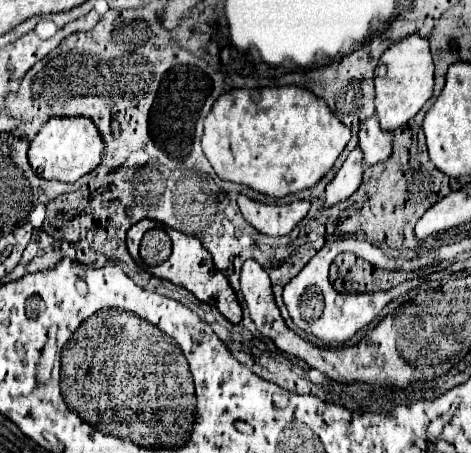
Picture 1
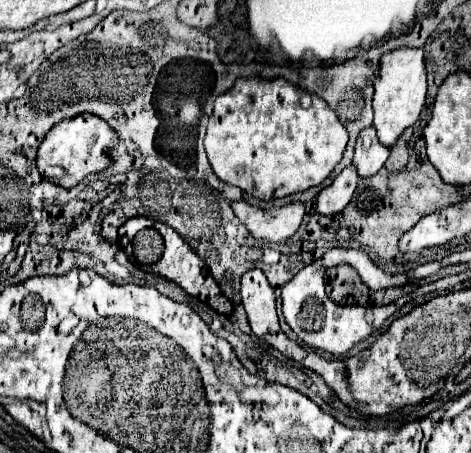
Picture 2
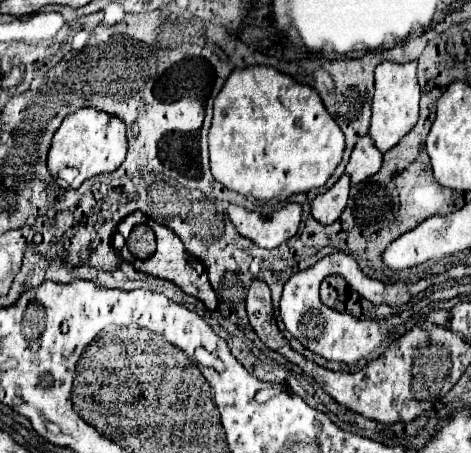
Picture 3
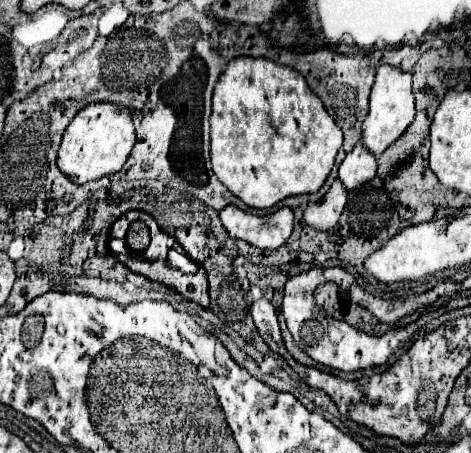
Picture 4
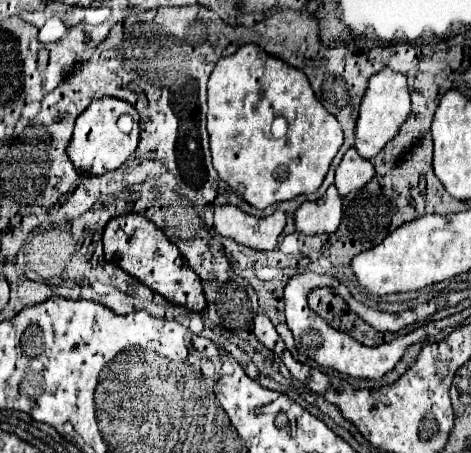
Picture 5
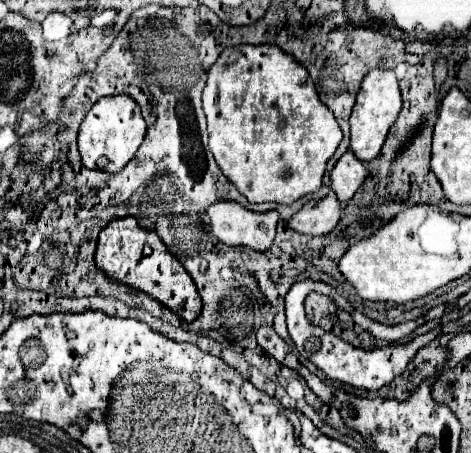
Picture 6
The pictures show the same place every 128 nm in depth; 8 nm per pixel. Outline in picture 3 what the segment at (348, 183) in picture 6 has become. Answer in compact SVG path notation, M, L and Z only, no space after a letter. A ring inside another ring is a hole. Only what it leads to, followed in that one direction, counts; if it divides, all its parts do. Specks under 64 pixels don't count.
M362 136L350 156L350 162L346 166L346 174L350 174L352 184L364 182L366 178L374 176L382 166L382 152L372 144L370 136Z

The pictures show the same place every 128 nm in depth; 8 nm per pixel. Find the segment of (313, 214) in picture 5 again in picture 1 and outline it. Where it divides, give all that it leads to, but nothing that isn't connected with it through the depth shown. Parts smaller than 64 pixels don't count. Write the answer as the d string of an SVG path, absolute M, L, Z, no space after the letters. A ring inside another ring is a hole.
M356 146L346 162L342 164L342 168L338 170L338 174L334 176L334 180L326 186L326 206L338 204L342 200L346 200L348 196L352 196L360 182L362 182L362 174L364 174L364 164L362 164L362 152Z

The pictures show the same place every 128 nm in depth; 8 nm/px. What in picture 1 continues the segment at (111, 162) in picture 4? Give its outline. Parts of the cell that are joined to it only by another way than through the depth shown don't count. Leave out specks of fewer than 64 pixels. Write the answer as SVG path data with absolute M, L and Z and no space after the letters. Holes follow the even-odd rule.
M84 116L52 118L40 128L40 132L30 142L28 162L32 170L44 180L76 182L78 178L92 172L100 164L102 154L104 154L104 140L90 118Z

